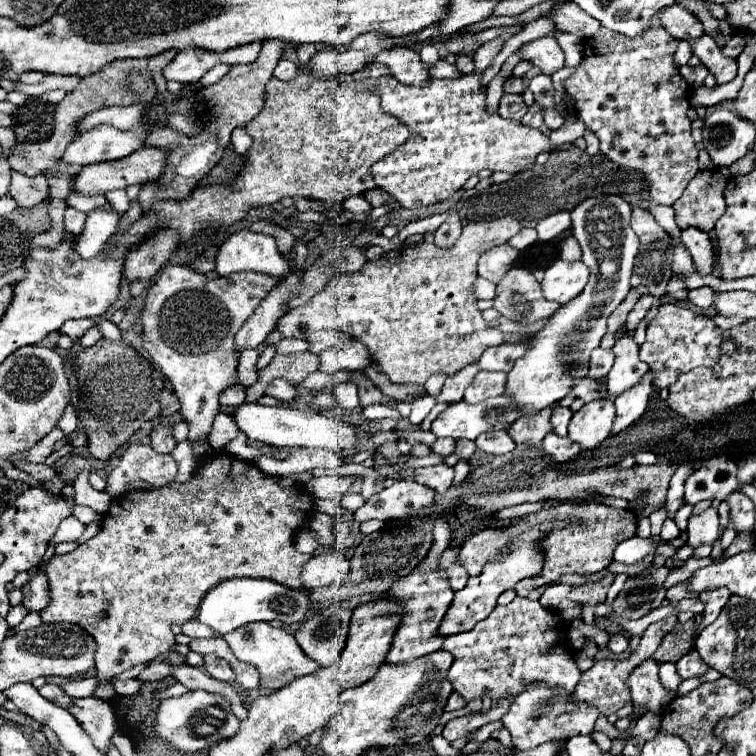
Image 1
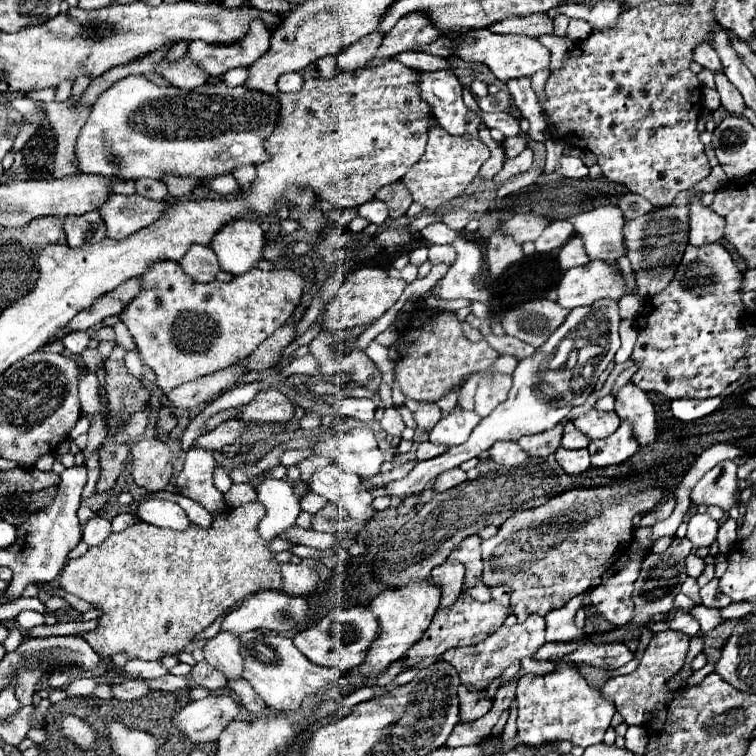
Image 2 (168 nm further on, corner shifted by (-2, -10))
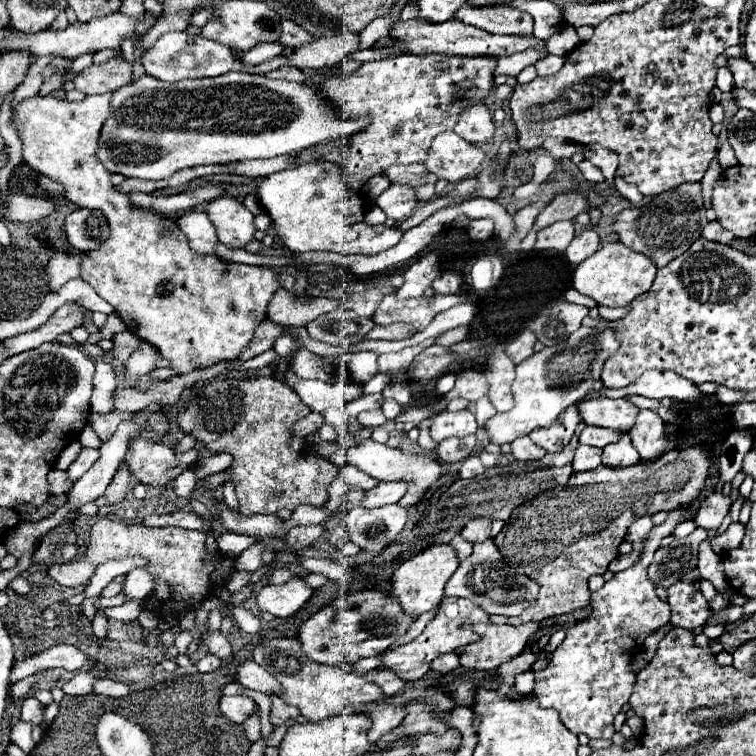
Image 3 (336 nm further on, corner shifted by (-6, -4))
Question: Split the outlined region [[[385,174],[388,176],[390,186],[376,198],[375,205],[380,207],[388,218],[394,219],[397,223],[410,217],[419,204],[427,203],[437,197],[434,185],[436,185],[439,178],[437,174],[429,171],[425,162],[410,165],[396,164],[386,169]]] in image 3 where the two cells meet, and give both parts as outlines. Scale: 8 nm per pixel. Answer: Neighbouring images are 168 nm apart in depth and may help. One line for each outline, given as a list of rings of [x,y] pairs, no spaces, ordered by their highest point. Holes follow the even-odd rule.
[[[425,162],[410,165],[396,164],[386,169],[385,174],[390,184],[410,185],[417,193],[419,204],[427,203],[437,197],[434,185],[439,178],[437,174],[429,171]]]
[[[390,184],[384,193],[376,198],[375,205],[380,207],[388,218],[399,223],[412,215],[419,206],[419,199],[410,185]]]

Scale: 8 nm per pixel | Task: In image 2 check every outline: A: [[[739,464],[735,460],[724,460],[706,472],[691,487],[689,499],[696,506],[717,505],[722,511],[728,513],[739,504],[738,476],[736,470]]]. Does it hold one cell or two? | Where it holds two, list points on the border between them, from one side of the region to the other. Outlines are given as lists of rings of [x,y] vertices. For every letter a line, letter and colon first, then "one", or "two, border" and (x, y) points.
A: one

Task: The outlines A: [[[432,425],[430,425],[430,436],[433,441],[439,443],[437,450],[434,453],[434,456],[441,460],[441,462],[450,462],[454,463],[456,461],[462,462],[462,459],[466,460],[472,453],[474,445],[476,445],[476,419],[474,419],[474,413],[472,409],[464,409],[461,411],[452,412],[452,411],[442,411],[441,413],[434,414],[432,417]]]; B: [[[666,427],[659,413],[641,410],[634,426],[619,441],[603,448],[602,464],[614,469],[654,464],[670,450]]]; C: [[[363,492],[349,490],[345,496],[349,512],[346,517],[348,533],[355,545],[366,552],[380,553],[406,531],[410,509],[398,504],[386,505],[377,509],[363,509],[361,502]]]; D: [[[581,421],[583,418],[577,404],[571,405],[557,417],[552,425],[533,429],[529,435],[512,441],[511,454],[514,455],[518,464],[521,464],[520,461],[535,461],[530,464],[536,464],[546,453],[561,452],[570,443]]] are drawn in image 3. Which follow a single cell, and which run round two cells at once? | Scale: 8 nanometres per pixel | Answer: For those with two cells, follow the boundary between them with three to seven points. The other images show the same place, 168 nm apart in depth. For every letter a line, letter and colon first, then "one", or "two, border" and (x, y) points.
A: two, border (471, 435), (448, 437), (439, 443)
B: two, border (628, 431), (631, 444), (638, 453), (641, 463)
C: one
D: two, border (527, 435), (537, 444), (547, 452)

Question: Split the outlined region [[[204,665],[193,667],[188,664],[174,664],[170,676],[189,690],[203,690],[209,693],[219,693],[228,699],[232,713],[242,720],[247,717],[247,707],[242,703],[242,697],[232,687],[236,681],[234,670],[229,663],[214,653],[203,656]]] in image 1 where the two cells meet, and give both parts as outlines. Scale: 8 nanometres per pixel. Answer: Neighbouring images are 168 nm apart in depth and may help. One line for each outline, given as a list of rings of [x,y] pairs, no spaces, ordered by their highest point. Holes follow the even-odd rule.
[[[214,653],[204,655],[203,658],[204,665],[201,665],[201,667],[206,670],[210,677],[229,684],[235,683],[236,675],[234,670],[230,668],[229,663],[225,659],[218,657]]]
[[[174,664],[170,676],[189,690],[203,690],[209,693],[219,693],[228,699],[232,713],[242,720],[247,717],[247,707],[242,703],[242,697],[232,687],[232,684],[218,681],[210,677],[203,667],[193,667],[188,664]]]

